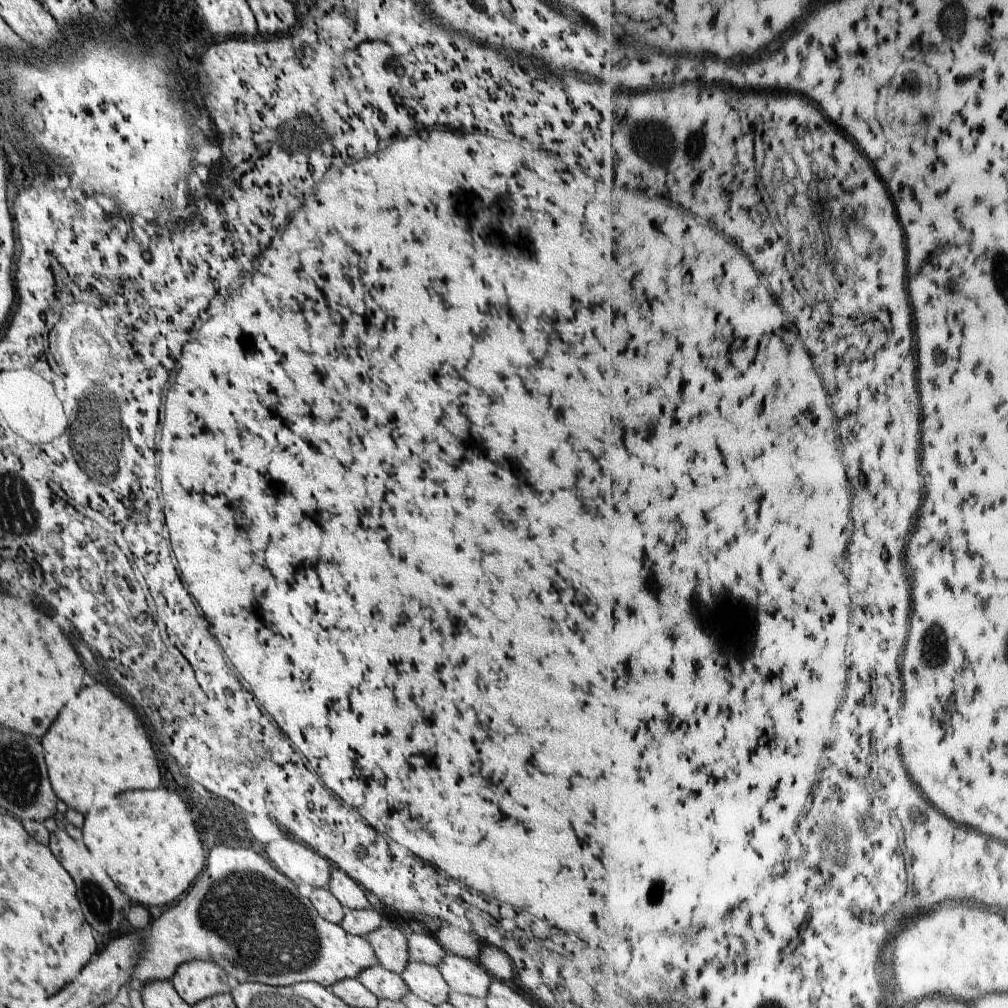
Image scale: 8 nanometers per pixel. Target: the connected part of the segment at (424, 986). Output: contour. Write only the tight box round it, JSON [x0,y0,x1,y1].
[400,961,451,1006]

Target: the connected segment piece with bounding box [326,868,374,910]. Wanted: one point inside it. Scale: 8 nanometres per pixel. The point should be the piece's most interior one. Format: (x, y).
(350, 895)

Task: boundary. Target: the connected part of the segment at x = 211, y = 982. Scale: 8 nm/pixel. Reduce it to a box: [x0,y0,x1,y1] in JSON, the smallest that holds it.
[171,961,232,1007]

